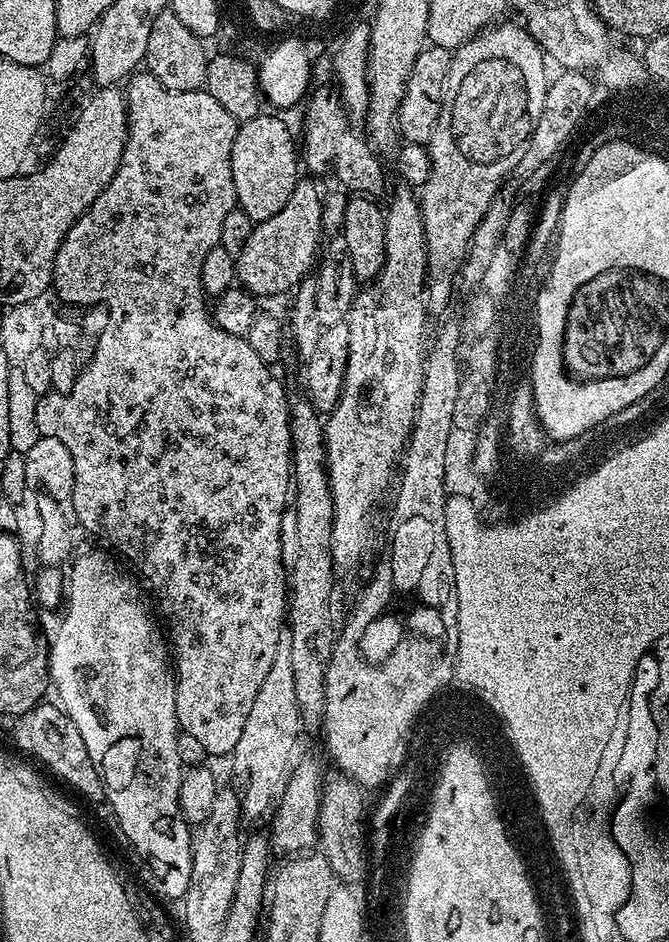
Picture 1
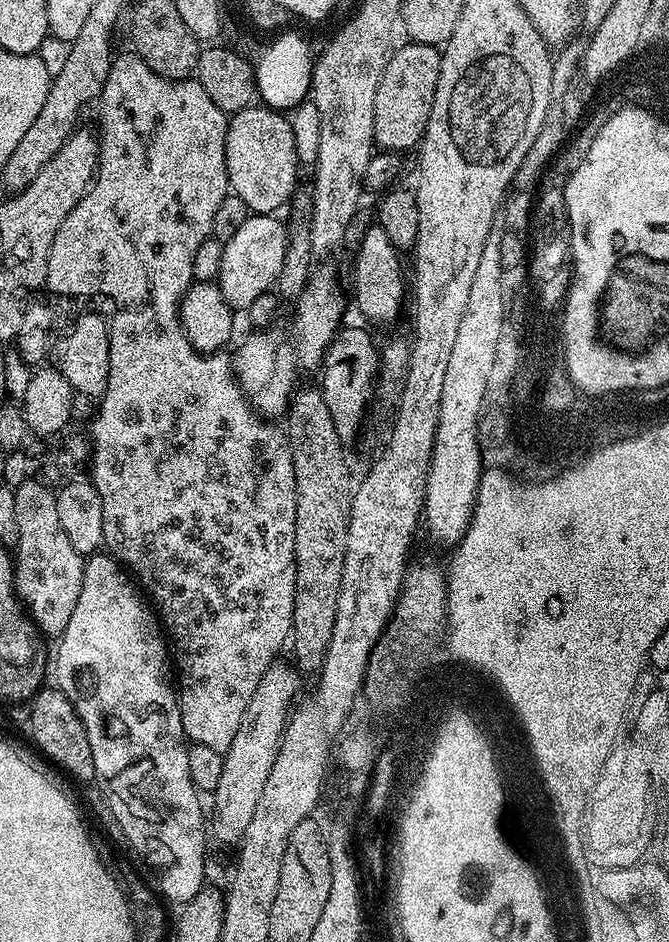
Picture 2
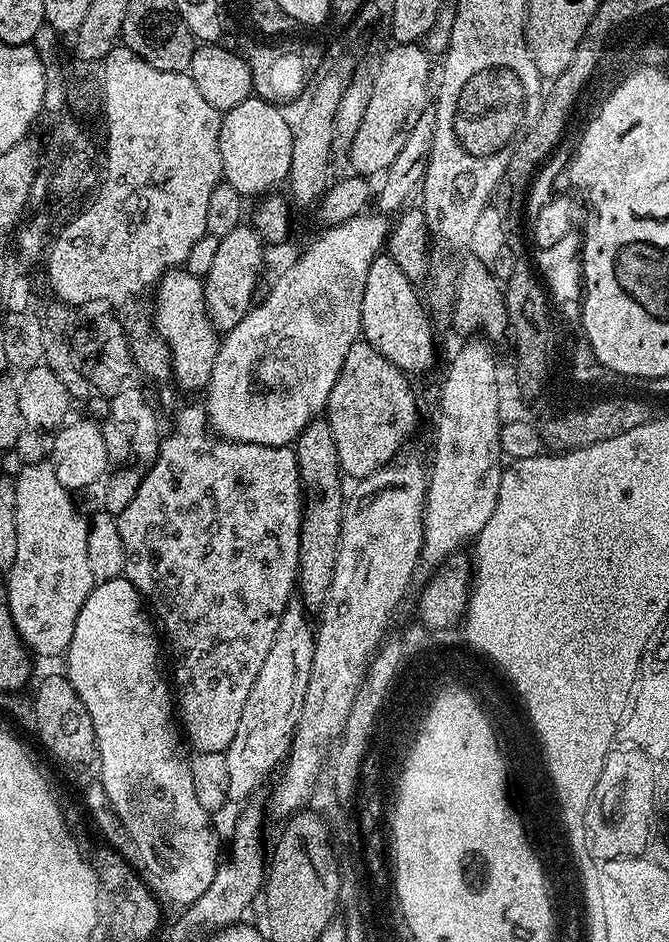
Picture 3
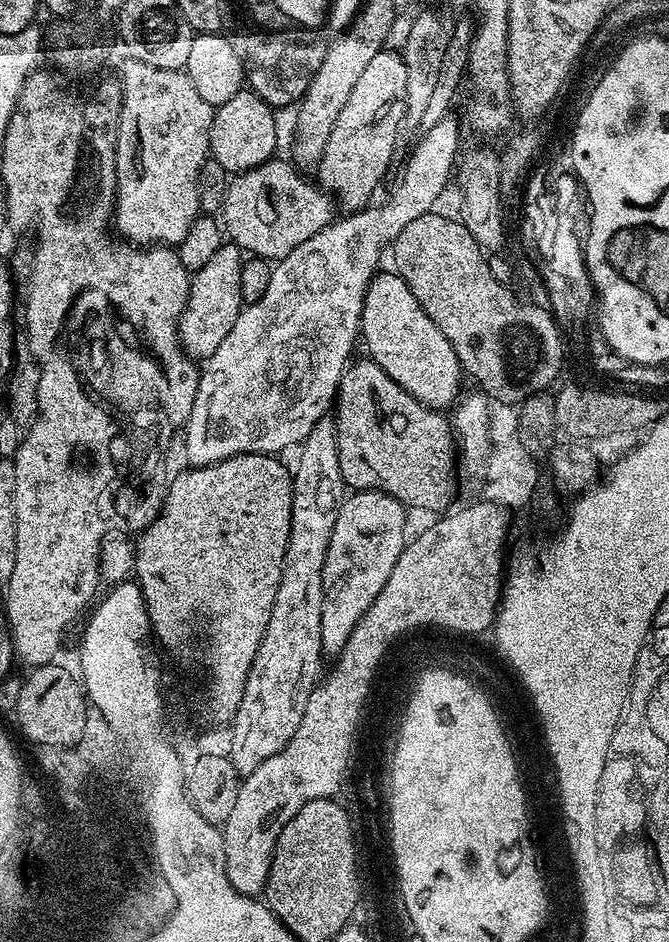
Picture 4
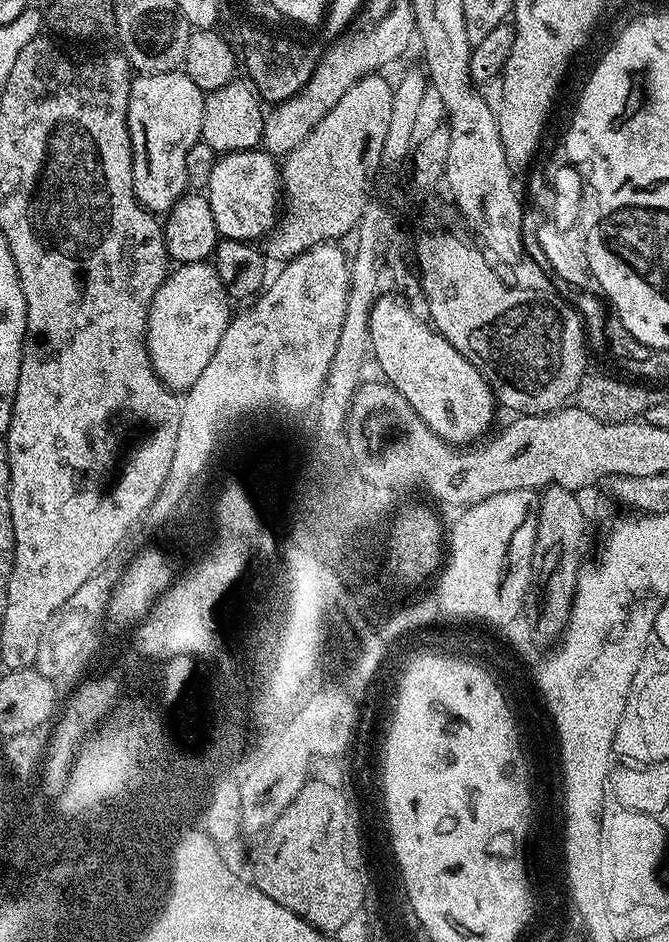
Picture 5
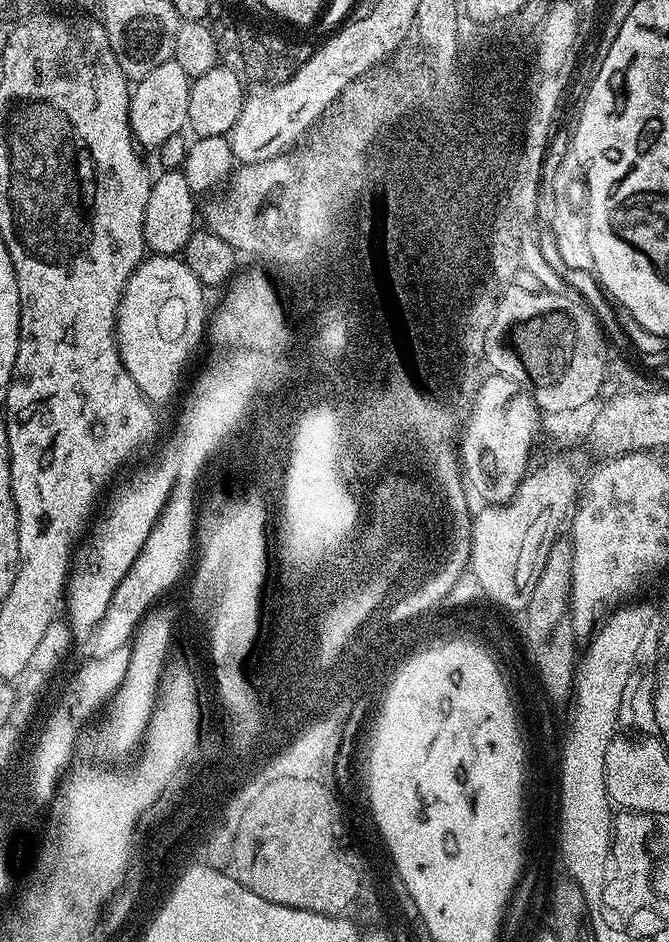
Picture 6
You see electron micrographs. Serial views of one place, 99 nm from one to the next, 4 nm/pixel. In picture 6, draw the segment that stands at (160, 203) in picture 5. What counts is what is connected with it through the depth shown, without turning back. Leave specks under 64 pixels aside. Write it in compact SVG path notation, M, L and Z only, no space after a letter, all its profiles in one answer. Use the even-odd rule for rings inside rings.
M169 58L162 62L162 66L150 70L141 80L135 81L131 89L132 101L130 102L130 124L132 135L136 138L136 143L141 149L158 150L172 135L178 135L185 131L188 123L188 111L190 110L190 90L192 80L178 66L178 62Z

